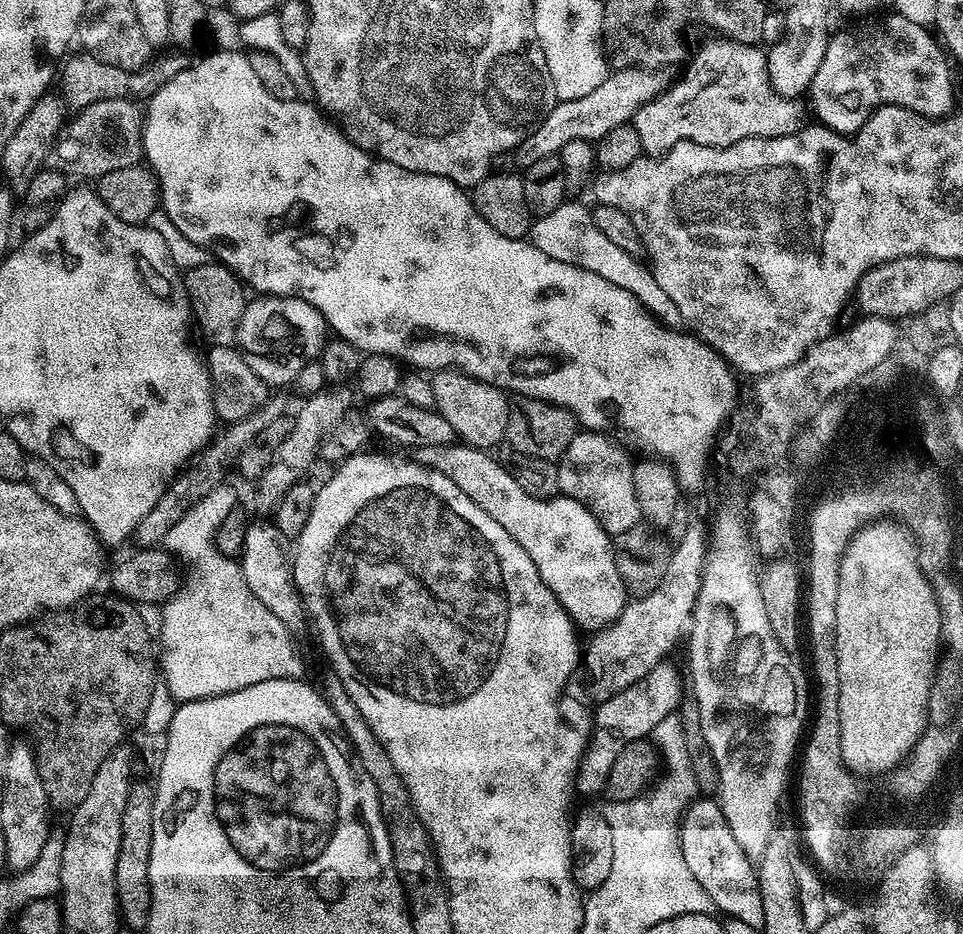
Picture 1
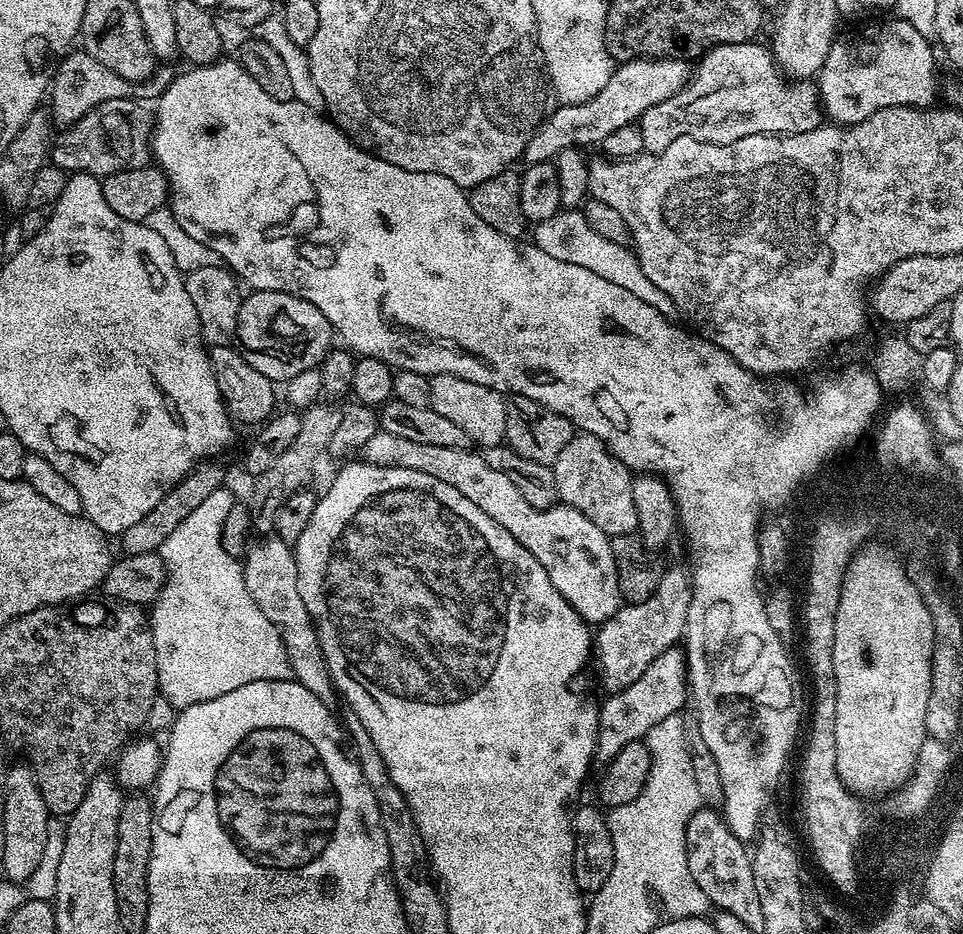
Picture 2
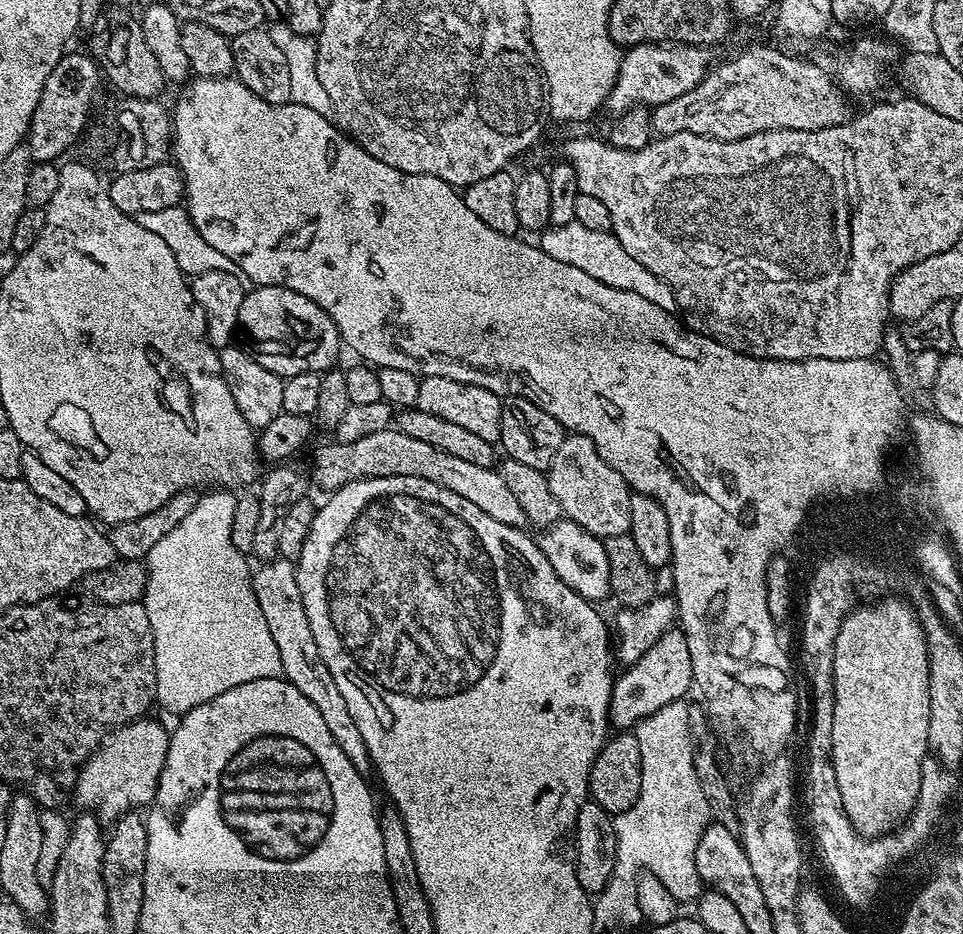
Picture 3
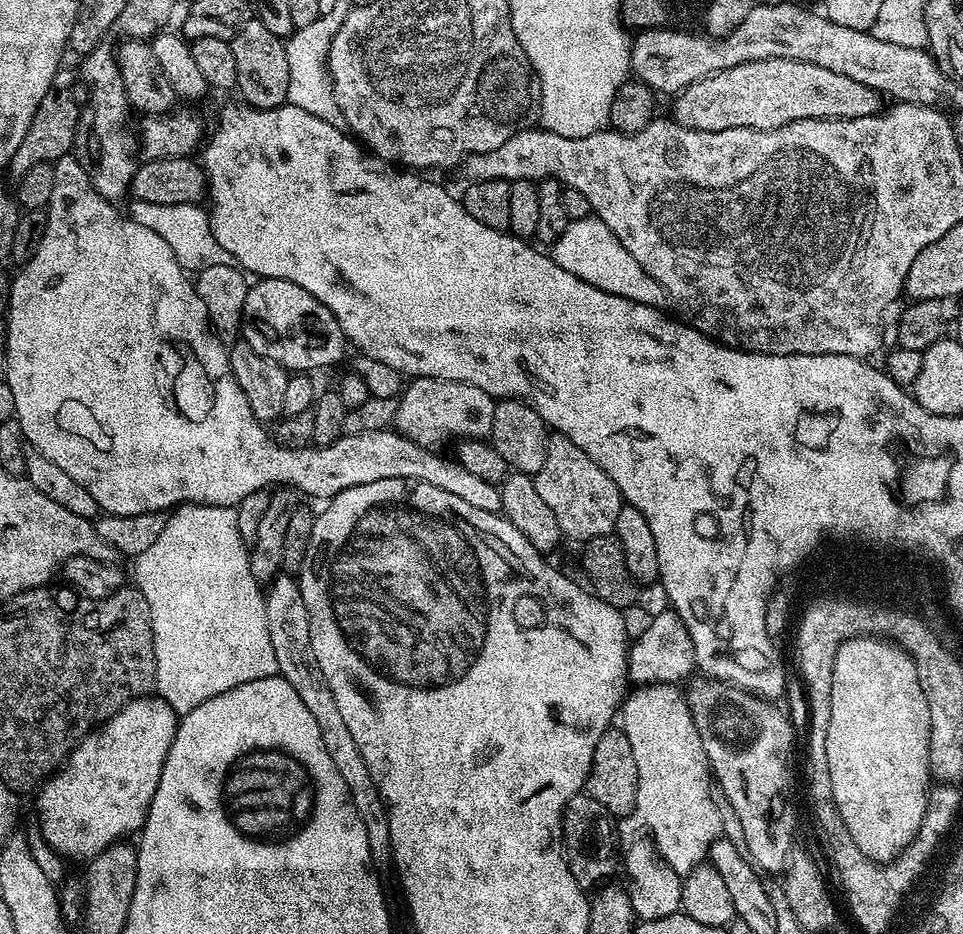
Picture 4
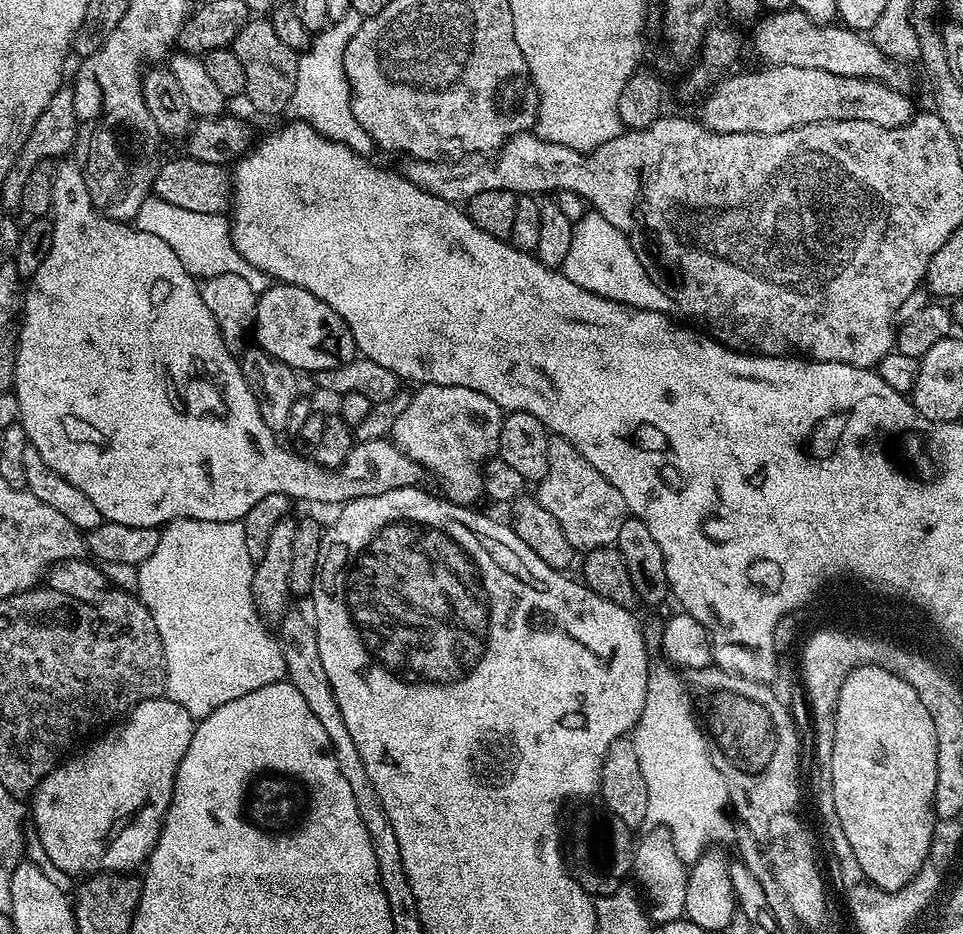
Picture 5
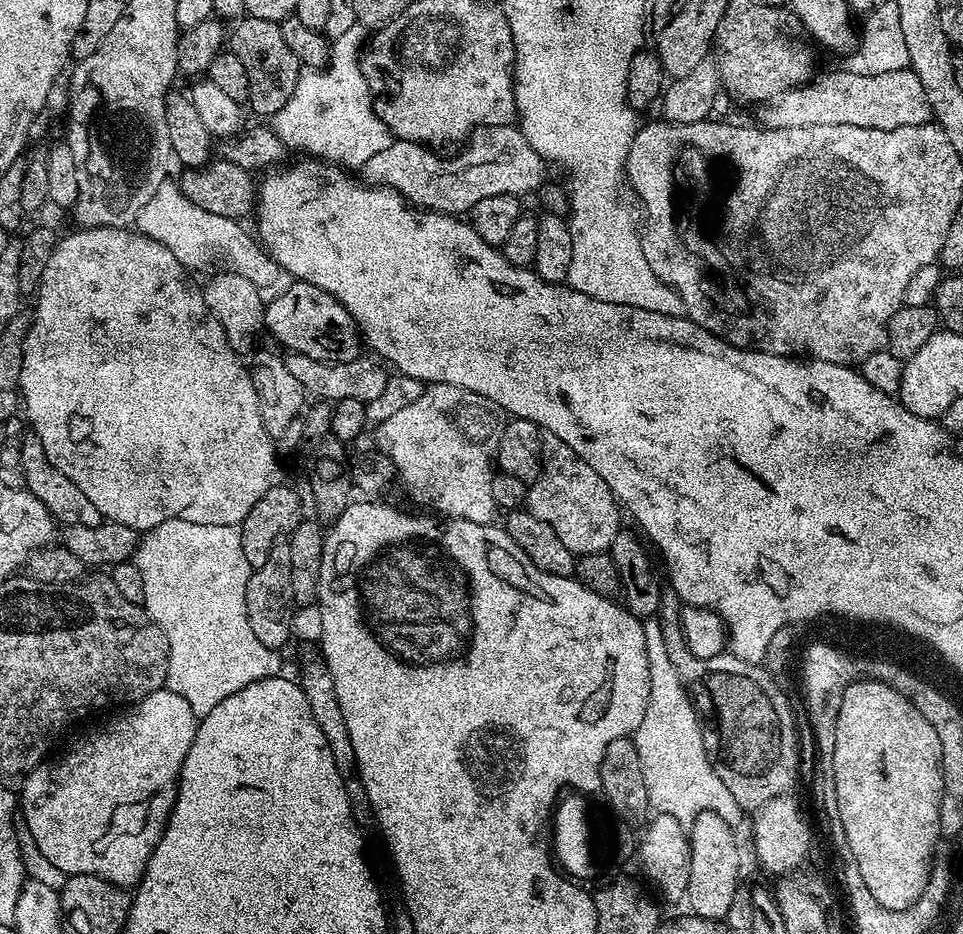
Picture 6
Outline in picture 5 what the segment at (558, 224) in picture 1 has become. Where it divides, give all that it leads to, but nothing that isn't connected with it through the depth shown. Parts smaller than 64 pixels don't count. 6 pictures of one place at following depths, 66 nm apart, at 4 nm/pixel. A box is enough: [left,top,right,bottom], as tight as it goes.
[562,210,677,314]

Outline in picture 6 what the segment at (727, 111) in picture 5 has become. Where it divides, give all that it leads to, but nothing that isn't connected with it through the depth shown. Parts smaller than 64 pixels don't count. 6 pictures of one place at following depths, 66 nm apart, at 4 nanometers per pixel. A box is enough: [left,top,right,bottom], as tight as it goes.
[764,70,929,130]

